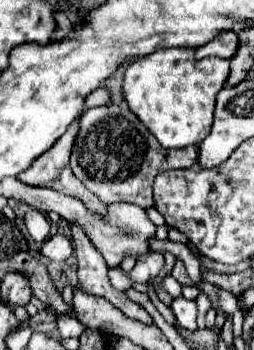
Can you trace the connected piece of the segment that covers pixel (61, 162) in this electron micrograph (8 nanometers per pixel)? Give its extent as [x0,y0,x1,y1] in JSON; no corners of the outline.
[18,120,102,210]

